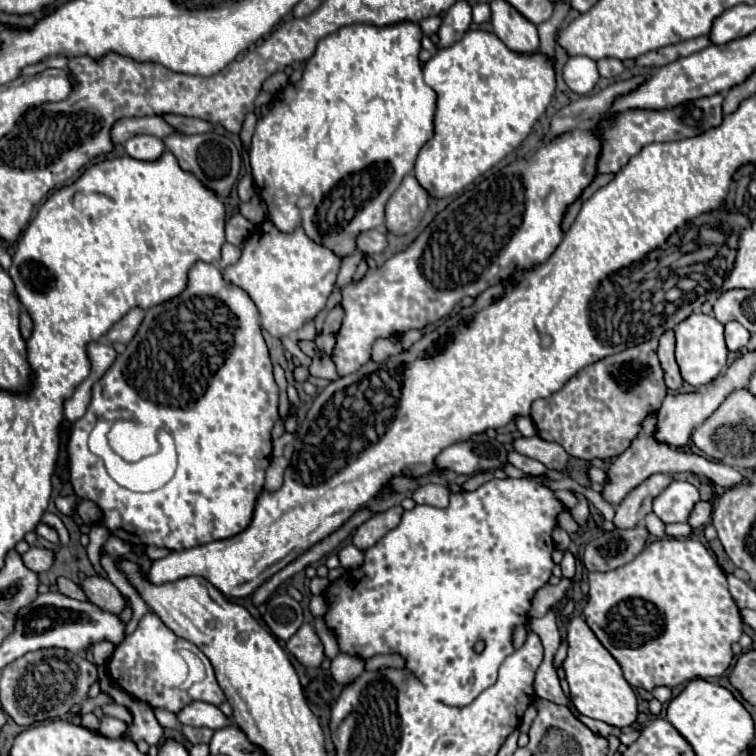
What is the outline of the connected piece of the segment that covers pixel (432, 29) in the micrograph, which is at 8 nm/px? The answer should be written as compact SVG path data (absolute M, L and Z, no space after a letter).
M430 16L430 18L424 18L424 20L420 22L420 28L422 28L422 32L424 32L426 36L432 36L432 34L438 32L440 22L442 22L440 16Z

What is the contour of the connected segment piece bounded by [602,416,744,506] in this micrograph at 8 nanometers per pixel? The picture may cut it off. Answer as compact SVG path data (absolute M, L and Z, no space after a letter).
M648 416L642 424L642 432L640 436L632 442L632 446L620 454L616 460L608 462L608 468L606 468L606 484L602 486L602 498L616 506L624 500L624 496L634 490L638 484L642 484L648 476L652 474L678 474L678 472L696 472L696 474L702 474L706 478L710 478L714 484L722 486L722 488L732 488L736 484L740 484L744 480L742 472L732 468L732 466L726 466L726 464L714 464L714 462L708 462L696 454L686 454L682 450L676 450L672 446L666 446L666 444L658 444L654 438L652 438L652 432L656 428L656 416Z

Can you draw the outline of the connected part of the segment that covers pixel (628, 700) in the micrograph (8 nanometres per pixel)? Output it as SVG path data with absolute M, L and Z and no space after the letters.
M574 616L568 624L568 658L564 660L564 674L570 686L570 698L580 714L606 722L616 728L626 728L638 718L638 704L632 686L624 680L618 662L598 642L584 618Z

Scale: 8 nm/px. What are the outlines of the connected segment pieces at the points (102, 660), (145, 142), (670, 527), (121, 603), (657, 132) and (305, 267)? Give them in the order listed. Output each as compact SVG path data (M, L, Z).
M104 640L104 642L96 642L94 648L92 648L92 656L94 656L96 664L106 666L106 664L110 662L110 658L112 658L114 648L116 648L116 646L114 646L112 642L108 642L108 640Z
M140 134L140 136L130 138L124 144L124 150L126 150L126 154L130 158L144 160L144 162L154 162L154 160L158 160L166 152L166 146L164 146L164 142L160 138Z
M666 524L666 534L672 536L672 538L690 536L692 534L692 528L688 524Z
M102 576L86 578L82 582L82 590L92 604L100 606L102 610L108 610L110 614L122 614L126 604L128 604L126 598L118 592L118 588Z
M722 94L698 98L686 104L680 104L670 110L654 112L654 110L628 110L624 114L616 114L610 122L600 122L602 128L602 154L598 160L598 174L604 172L618 172L622 170L632 156L636 156L646 144L652 142L670 142L670 140L682 140L696 134L702 134L722 122Z
M266 220L258 224L244 242L240 260L224 268L222 274L228 282L240 286L252 298L258 306L262 328L280 340L298 332L326 308L338 268L340 258L328 248L314 244L302 228L296 228L292 234L284 234L270 220Z

